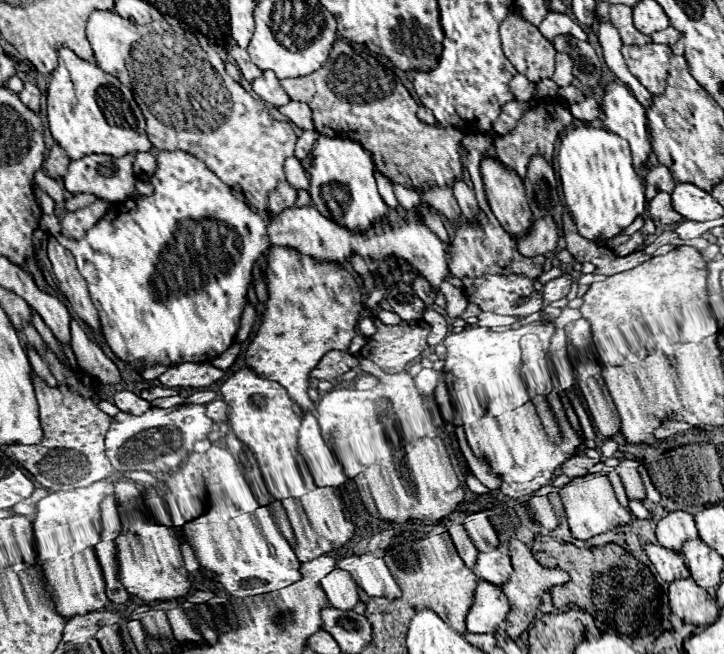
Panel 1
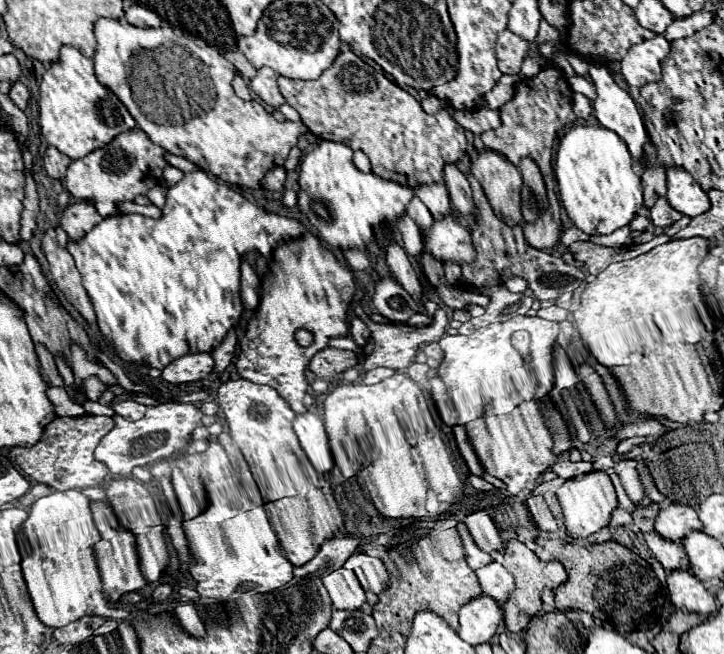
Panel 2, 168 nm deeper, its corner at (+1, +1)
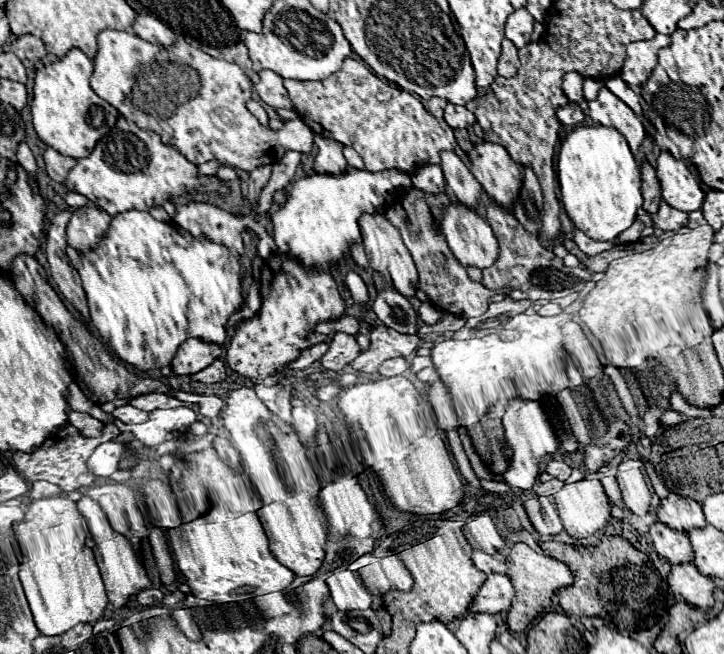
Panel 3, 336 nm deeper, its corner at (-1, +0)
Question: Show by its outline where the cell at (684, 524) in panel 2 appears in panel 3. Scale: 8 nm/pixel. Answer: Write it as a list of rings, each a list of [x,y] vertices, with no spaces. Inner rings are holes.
[[[669,494],[667,498],[661,500],[657,516],[659,516],[659,522],[679,532],[689,532],[693,528],[707,526],[701,504],[697,504],[691,498],[677,496],[677,494]]]

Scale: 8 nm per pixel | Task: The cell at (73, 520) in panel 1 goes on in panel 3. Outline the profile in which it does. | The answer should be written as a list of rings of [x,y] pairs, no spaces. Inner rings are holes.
[[[53,496],[53,498],[41,498],[29,504],[25,520],[15,526],[15,538],[19,542],[21,550],[21,564],[19,564],[19,578],[25,588],[31,612],[35,616],[35,624],[41,634],[45,636],[57,636],[67,632],[79,622],[97,622],[103,618],[103,612],[107,608],[107,596],[105,586],[101,580],[101,574],[97,572],[97,564],[93,558],[93,536],[85,524],[85,518],[77,510],[77,502],[69,500],[67,496]]]

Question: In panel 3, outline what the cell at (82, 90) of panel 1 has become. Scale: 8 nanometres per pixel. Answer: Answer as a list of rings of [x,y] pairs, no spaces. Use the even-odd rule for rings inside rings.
[[[71,48],[63,58],[55,62],[47,62],[35,74],[35,96],[31,104],[35,132],[47,146],[55,148],[63,156],[77,160],[89,156],[95,144],[105,134],[109,134],[109,130],[113,130],[119,120],[119,110],[91,90],[91,74],[93,60],[87,58],[79,48]]]

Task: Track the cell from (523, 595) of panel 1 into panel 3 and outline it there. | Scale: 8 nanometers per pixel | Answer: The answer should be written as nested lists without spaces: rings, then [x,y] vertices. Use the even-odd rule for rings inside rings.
[[[519,542],[511,548],[505,564],[507,564],[507,576],[511,578],[511,582],[515,586],[515,592],[517,592],[515,598],[513,598],[513,604],[509,608],[509,614],[507,614],[507,626],[511,628],[511,632],[523,632],[543,612],[549,610],[553,592],[563,588],[563,586],[569,586],[573,582],[573,576],[571,576],[571,570],[563,562],[553,560],[545,554],[537,554],[535,550],[531,550],[523,542]]]

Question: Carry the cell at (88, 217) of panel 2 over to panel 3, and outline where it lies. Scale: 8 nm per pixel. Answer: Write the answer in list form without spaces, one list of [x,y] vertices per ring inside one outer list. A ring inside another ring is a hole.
[[[97,206],[75,208],[67,224],[67,244],[77,252],[87,252],[97,244],[97,240],[101,240],[109,222],[111,216]]]

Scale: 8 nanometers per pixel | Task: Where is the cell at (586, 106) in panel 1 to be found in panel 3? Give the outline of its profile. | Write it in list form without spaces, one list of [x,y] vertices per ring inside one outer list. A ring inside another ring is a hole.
[[[571,102],[571,104],[567,104],[565,108],[557,108],[557,118],[559,118],[563,124],[577,126],[577,124],[581,124],[581,122],[583,122],[585,112],[581,110],[581,106],[579,106],[579,104]]]

